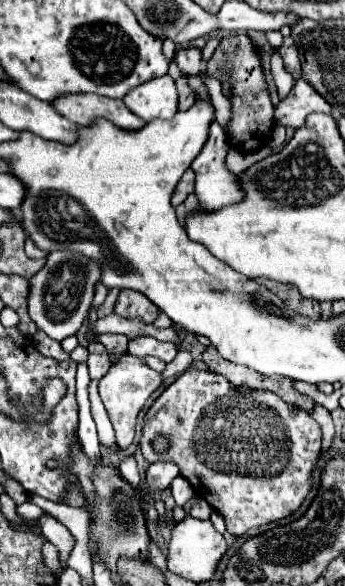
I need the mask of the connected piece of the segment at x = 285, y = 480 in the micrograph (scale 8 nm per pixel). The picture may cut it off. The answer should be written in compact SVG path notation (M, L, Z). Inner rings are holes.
M186 370L148 408L140 450L148 462L158 462L160 458L172 460L180 468L180 474L190 482L194 492L224 516L226 530L232 536L242 536L254 526L286 518L298 510L310 488L308 476L314 462L318 460L320 440L320 424L304 410L280 400L276 394L234 388L224 376L214 372ZM158 434L168 436L172 442L170 450L162 456L156 454L150 446Z

